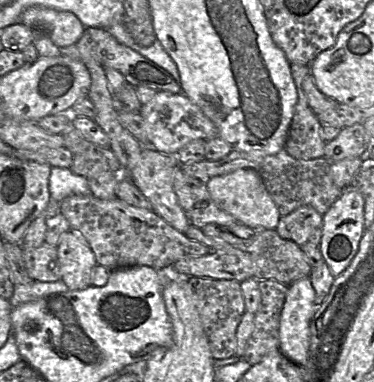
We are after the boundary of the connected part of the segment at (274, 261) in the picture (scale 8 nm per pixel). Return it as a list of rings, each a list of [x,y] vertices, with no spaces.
[[[192,225],[183,234],[218,254],[248,255],[253,262],[253,279],[257,282],[269,279],[289,286],[293,282],[309,276],[312,268],[300,246],[291,240],[281,238],[275,229],[257,231],[253,235],[254,239],[249,244],[235,245],[231,245],[221,239],[208,237],[204,235],[202,229]]]

